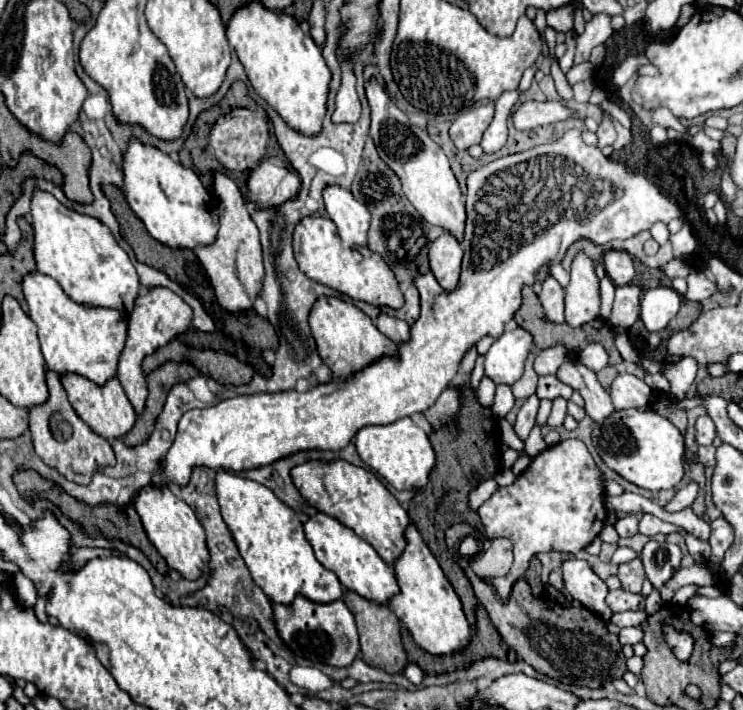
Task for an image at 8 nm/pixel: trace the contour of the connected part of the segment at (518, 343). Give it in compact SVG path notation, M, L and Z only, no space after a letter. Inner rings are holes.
M522 327L504 331L486 353L486 375L494 383L514 385L524 373L524 361L532 349L532 335Z

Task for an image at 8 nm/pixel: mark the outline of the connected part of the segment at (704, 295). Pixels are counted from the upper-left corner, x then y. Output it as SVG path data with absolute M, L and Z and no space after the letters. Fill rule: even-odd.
M692 271L686 277L686 281L688 281L688 291L686 291L684 299L688 299L688 301L704 301L716 291L716 285L712 281L708 281L702 271Z

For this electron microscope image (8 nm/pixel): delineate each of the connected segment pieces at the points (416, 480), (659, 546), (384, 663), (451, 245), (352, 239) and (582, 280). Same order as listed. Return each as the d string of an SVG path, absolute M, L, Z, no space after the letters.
M410 417L398 419L390 425L368 425L356 433L354 443L360 459L398 491L424 487L428 483L428 475L434 465L434 451L424 429L420 429Z
M650 539L644 545L640 557L646 569L646 577L650 579L654 587L662 587L680 567L680 559L682 559L678 545L668 543L668 541L658 543L654 539Z
M346 591L342 599L348 605L348 609L354 613L364 663L368 663L372 667L378 667L378 669L384 669L388 673L402 673L402 669L406 667L406 653L404 653L404 647L402 647L402 641L400 641L400 621L392 613L392 609L388 605L368 601L354 591Z
M444 233L432 243L428 259L430 259L430 271L434 273L440 287L452 291L460 277L460 263L462 263L460 243L450 233Z
M328 185L322 191L328 217L336 223L338 235L344 247L366 245L366 233L370 225L370 213L364 203L360 203L352 191L340 185Z
M580 251L572 261L570 283L566 287L566 323L580 327L598 317L598 307L600 295L594 263L584 251Z

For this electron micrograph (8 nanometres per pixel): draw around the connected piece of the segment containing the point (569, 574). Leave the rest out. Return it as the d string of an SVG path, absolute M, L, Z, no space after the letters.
M576 557L562 561L562 577L564 577L564 591L574 601L580 601L584 607L598 613L604 621L612 617L610 607L604 603L608 587L592 571L588 561Z

